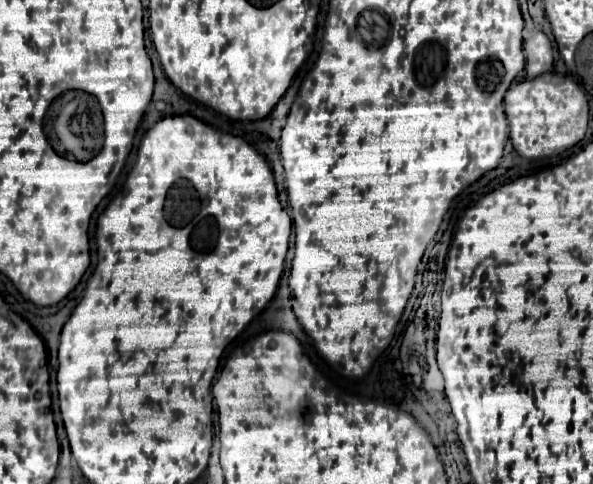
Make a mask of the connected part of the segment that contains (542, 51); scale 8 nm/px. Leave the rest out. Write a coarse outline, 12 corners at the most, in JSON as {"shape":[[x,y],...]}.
{"shape":[[544,32],[524,40],[526,76],[552,68],[552,44]]}

